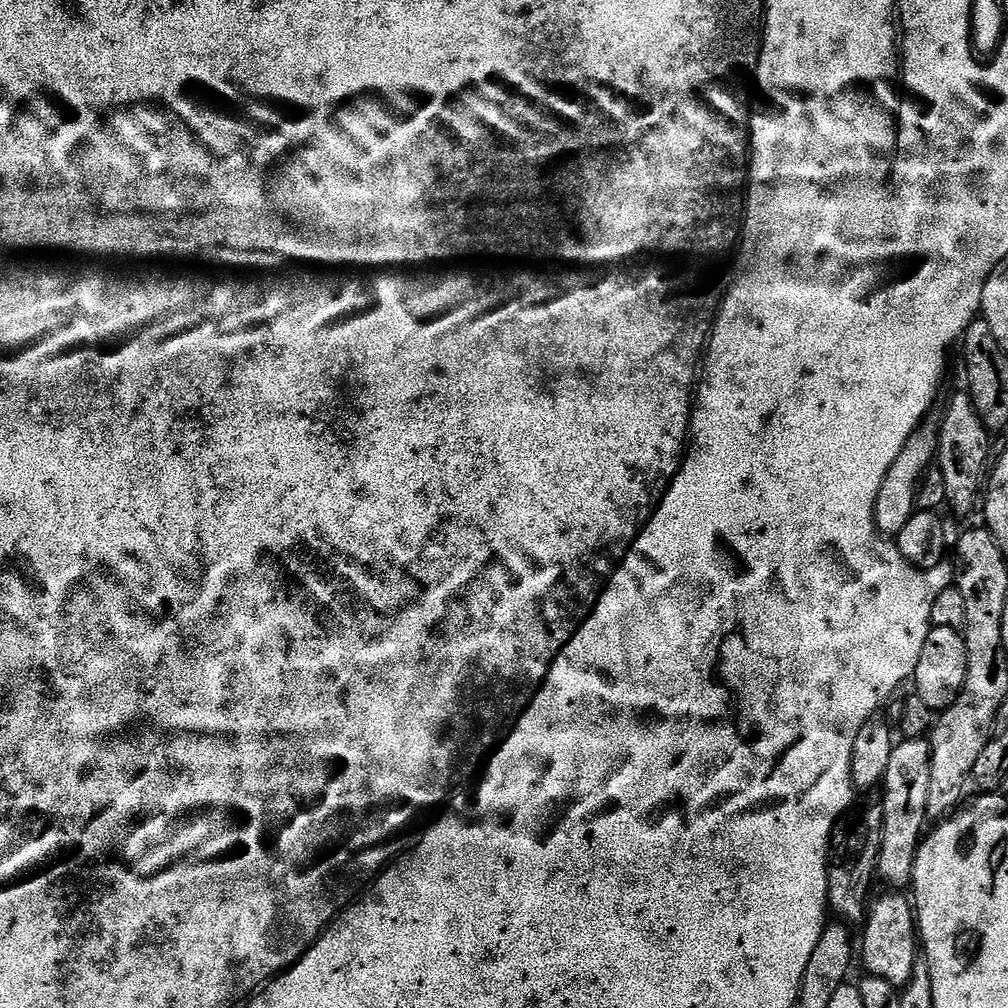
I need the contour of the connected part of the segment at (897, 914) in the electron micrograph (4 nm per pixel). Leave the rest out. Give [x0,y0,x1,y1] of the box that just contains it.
[864,894,918,989]

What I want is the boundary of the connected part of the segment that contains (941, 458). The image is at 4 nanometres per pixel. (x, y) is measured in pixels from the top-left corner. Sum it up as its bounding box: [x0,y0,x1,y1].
[938,390,990,516]

